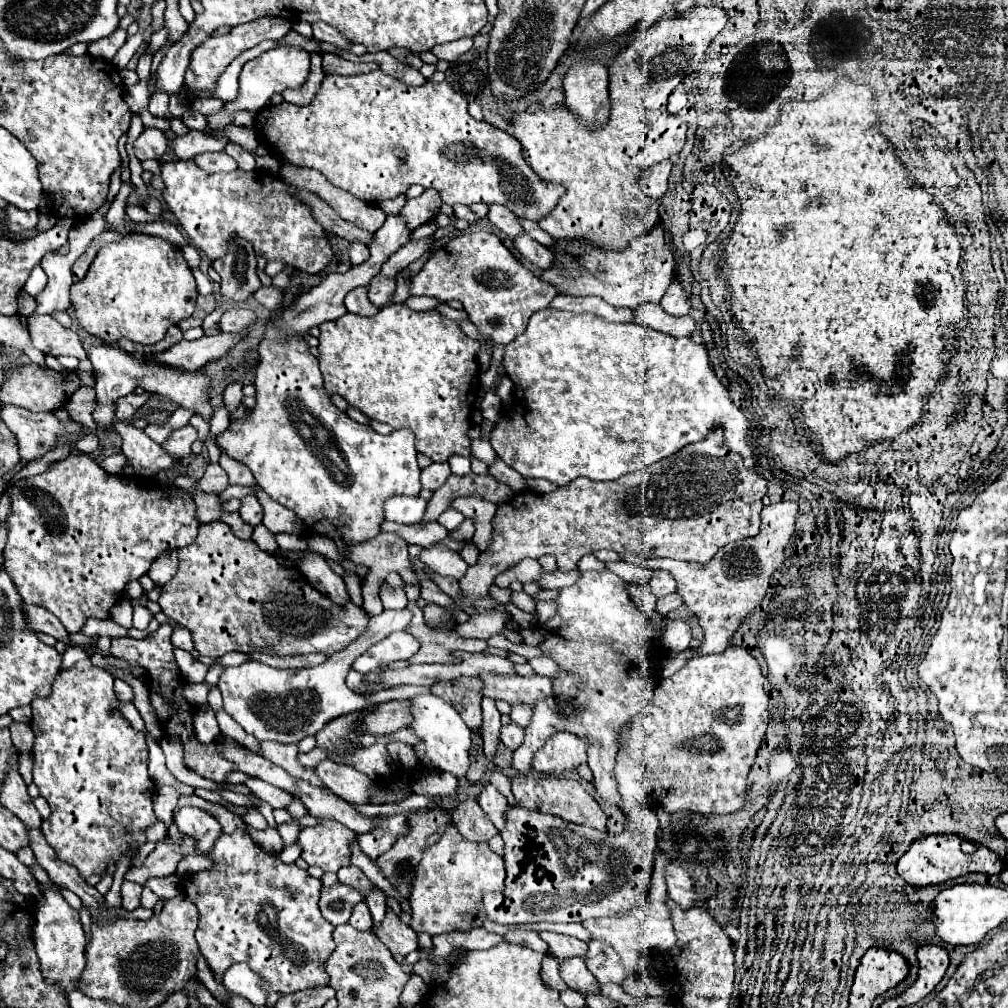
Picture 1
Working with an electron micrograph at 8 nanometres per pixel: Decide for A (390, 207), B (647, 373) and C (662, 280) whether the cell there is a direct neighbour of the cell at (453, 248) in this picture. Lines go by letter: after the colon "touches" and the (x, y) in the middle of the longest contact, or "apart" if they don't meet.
A: apart
B: touches (526, 325)
C: touches (546, 283)

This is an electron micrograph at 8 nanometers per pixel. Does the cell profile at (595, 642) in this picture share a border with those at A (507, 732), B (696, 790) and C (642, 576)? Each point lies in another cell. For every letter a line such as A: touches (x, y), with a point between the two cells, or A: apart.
A: touches (523, 739)
B: touches (647, 703)
C: touches (616, 574)

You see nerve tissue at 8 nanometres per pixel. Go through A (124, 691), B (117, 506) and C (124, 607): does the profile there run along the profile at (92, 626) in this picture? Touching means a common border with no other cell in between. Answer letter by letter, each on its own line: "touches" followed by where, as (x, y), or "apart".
A: apart
B: touches (93, 617)
C: touches (118, 623)

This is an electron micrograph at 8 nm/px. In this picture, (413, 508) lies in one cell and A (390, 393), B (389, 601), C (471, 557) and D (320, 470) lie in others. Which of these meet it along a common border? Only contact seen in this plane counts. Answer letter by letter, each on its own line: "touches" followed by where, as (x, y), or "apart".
A: apart
B: apart
C: apart
D: touches (393, 495)

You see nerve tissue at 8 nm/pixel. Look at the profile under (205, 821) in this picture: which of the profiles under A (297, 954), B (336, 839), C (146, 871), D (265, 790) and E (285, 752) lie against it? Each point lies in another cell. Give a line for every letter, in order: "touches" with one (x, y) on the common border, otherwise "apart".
A: touches (213, 843)
B: apart
C: touches (193, 838)
D: apart
E: apart

